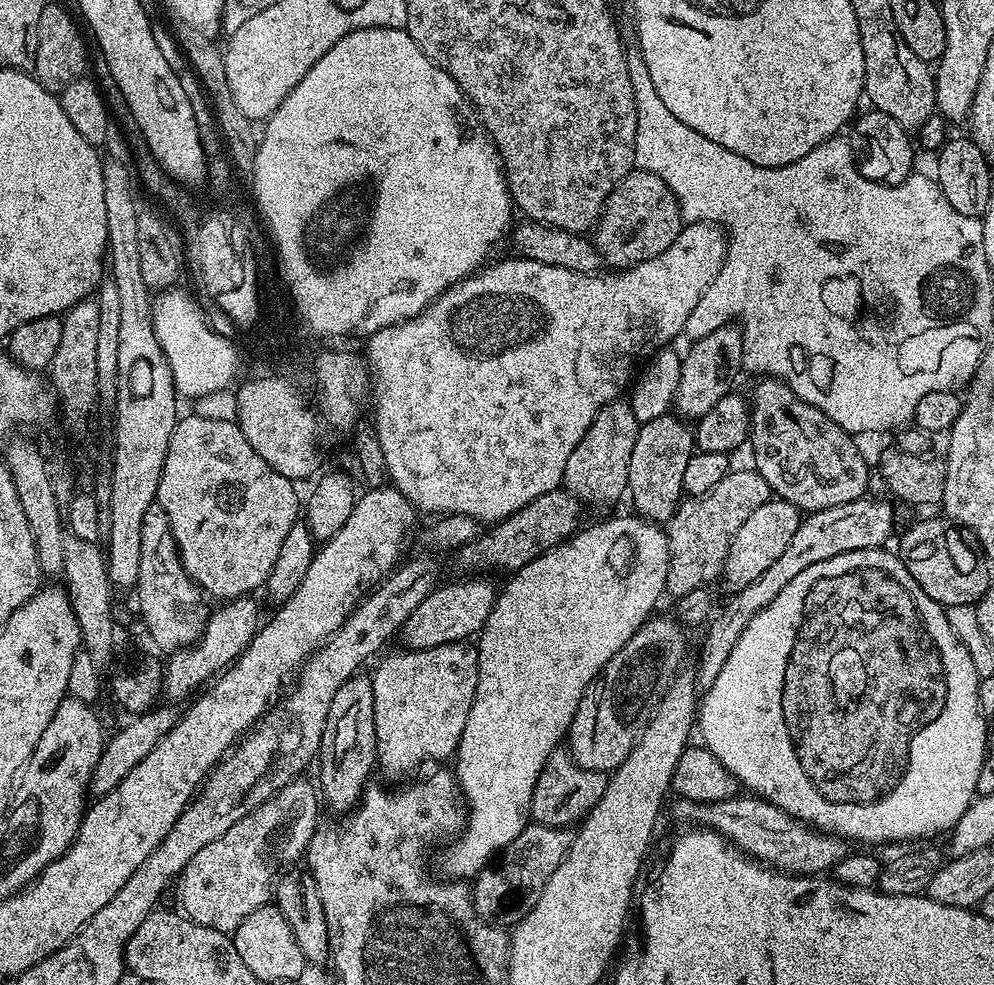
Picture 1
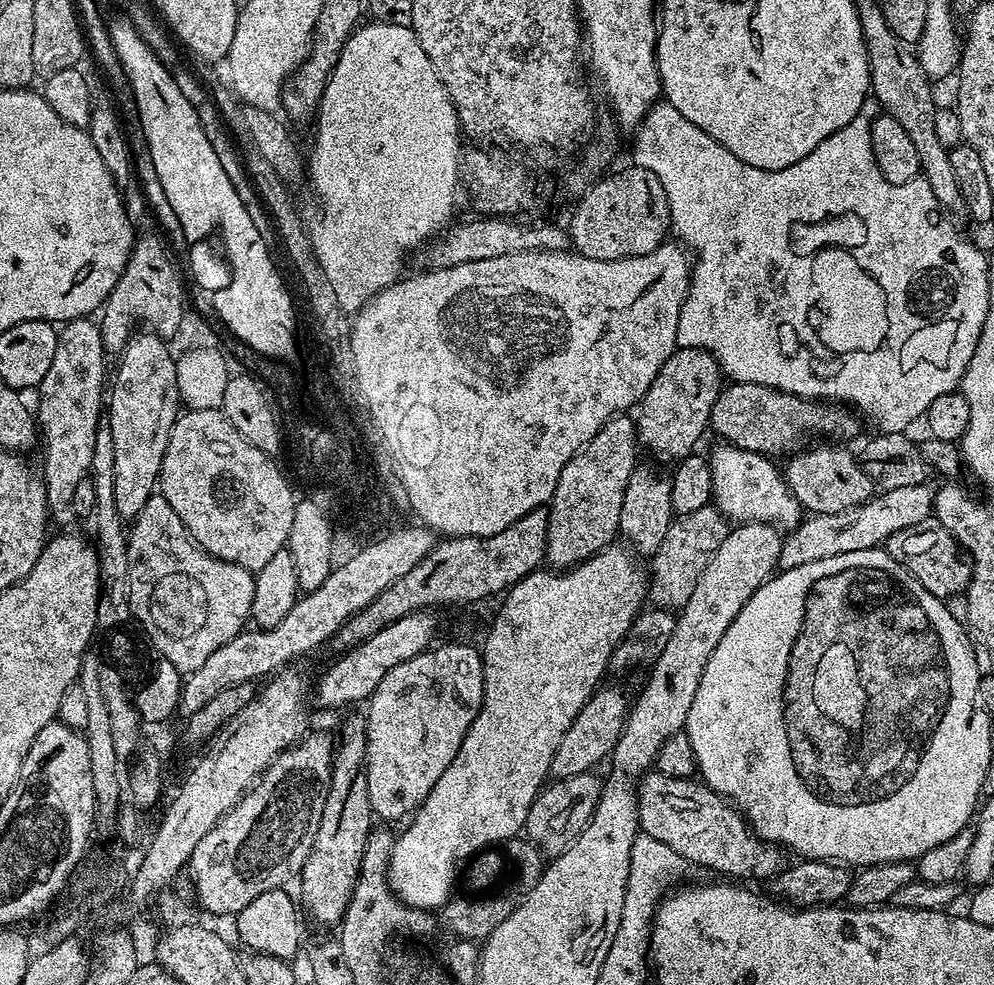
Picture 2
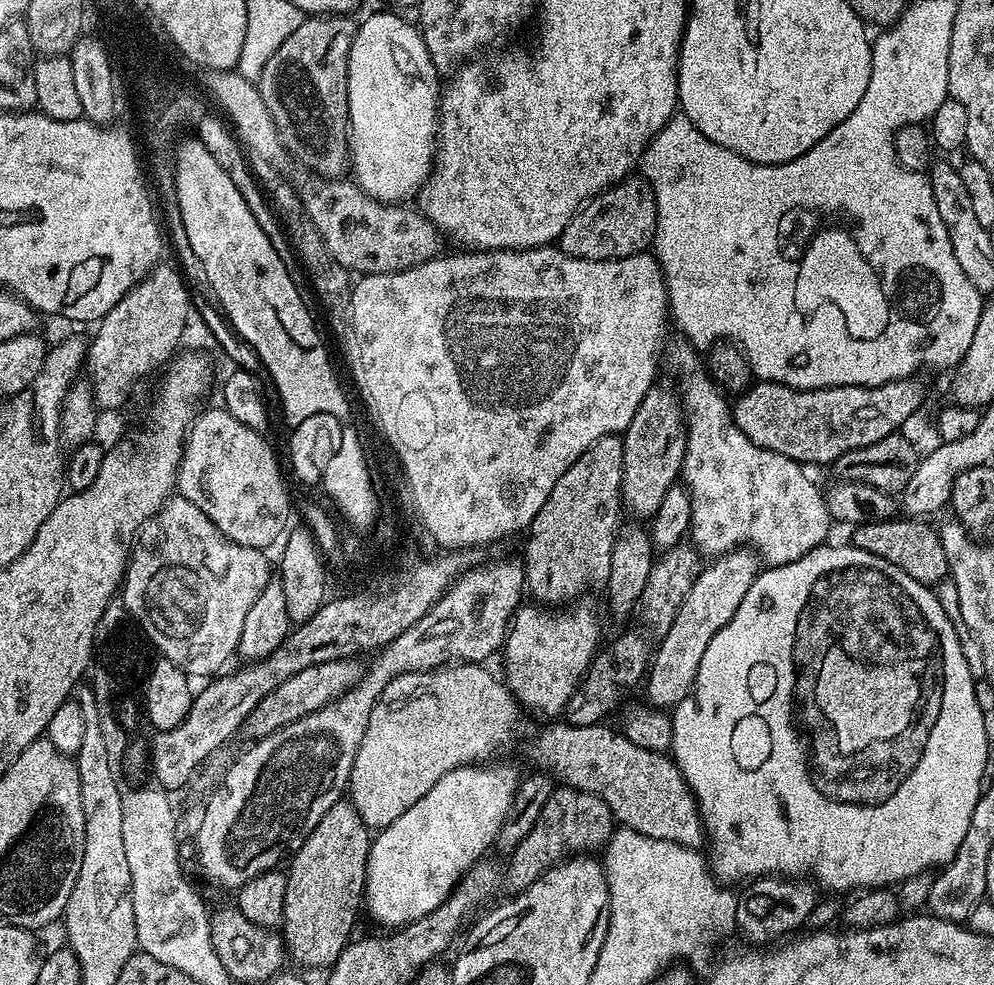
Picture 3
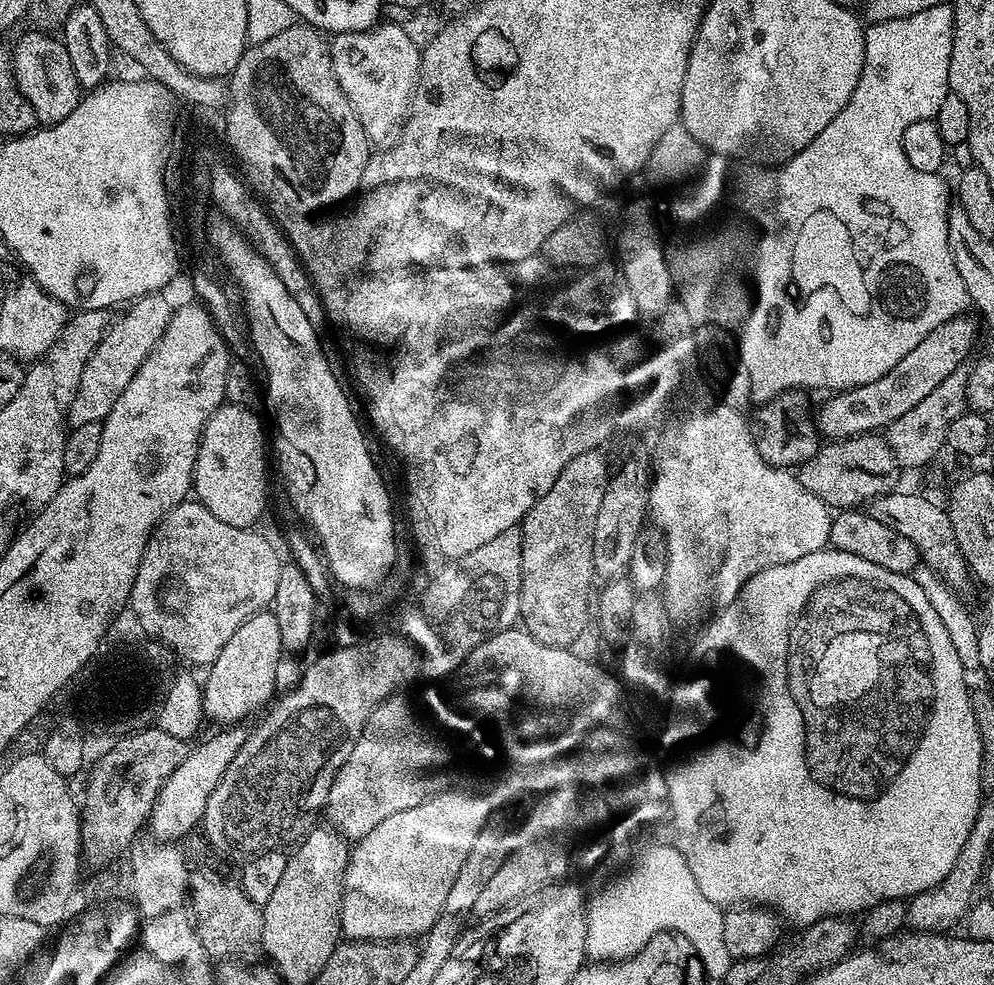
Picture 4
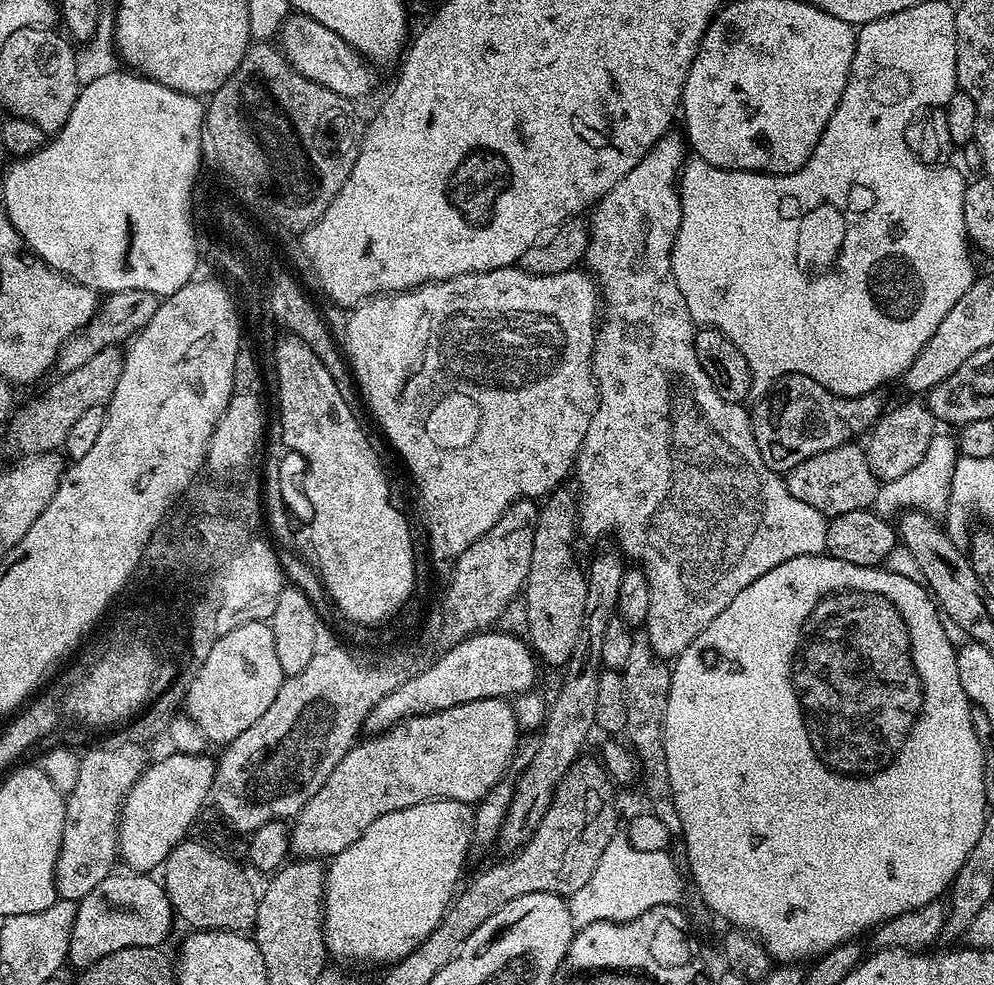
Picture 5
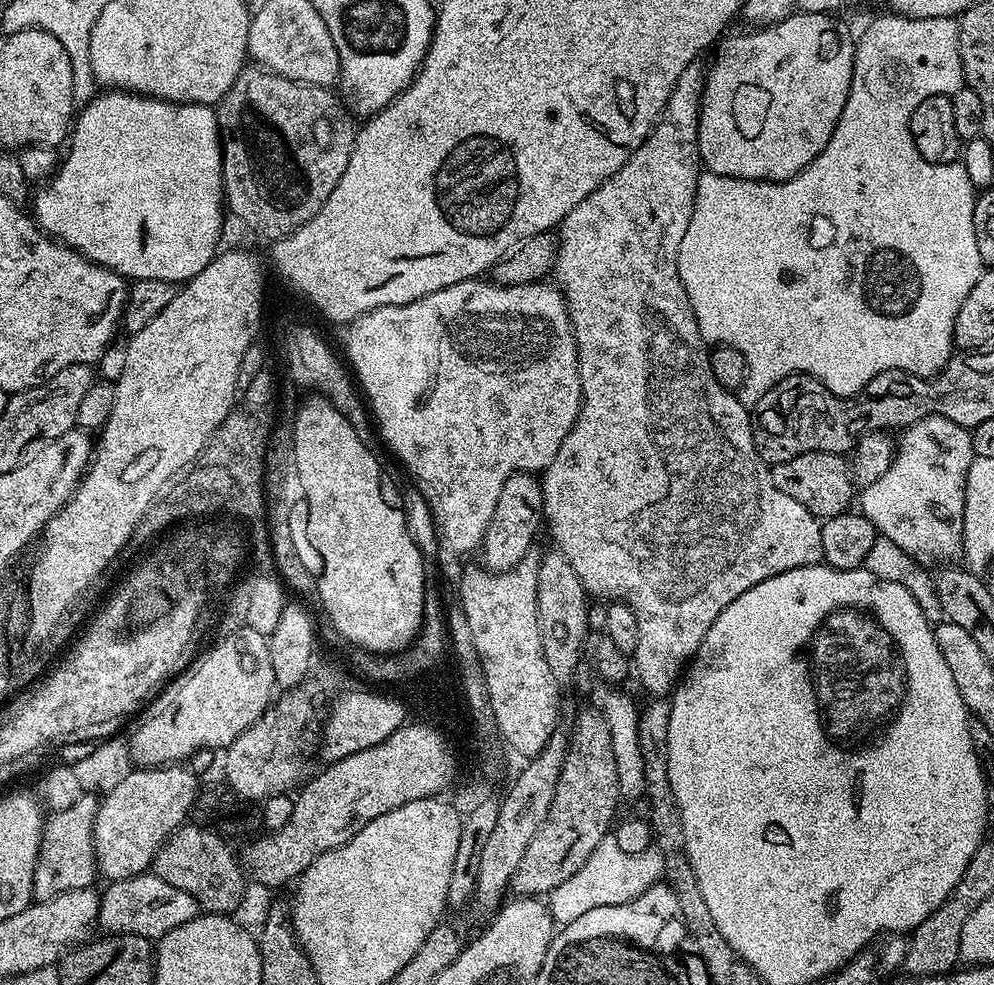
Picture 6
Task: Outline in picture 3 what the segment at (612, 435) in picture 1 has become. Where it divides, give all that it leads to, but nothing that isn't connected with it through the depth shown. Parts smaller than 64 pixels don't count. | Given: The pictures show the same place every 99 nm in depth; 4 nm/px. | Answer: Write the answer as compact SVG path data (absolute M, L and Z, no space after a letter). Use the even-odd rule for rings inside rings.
M607 436L587 448L578 458L578 462L574 462L574 466L570 466L566 474L558 478L558 486L550 490L550 498L542 506L542 510L538 510L532 525L526 529L529 536L524 544L522 563L526 592L533 601L544 606L568 606L577 598L583 597L580 595L587 588L603 589L607 585L610 578L612 547L622 524L620 487L623 445L620 436Z

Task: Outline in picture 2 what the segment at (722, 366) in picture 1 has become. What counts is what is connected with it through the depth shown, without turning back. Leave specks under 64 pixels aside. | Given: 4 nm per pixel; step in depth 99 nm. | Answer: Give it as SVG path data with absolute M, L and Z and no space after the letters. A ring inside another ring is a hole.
M677 347L675 352L666 358L662 370L650 382L650 390L646 390L644 399L638 405L638 413L635 417L636 435L639 443L652 456L657 456L660 460L672 460L679 462L686 457L693 455L697 451L696 443L707 433L712 419L712 407L718 398L722 387L722 373L720 364L709 352L701 348L682 348Z

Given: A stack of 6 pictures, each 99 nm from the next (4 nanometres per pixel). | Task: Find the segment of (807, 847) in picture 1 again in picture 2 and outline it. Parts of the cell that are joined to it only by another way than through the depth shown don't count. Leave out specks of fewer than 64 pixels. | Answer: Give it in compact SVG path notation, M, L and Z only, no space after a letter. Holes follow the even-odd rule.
M649 770L640 777L636 789L636 809L640 819L640 832L650 838L658 838L665 846L670 846L689 865L697 864L700 868L709 868L712 872L721 872L721 877L731 878L736 882L767 882L777 876L786 866L785 849L779 844L770 844L761 839L749 827L743 814L736 805L714 789L696 778L670 778L666 774Z

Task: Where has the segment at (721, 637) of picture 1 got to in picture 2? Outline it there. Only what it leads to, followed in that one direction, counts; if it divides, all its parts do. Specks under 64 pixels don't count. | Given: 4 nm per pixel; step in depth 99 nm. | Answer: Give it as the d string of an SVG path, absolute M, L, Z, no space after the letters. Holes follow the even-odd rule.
M925 482L918 486L898 486L873 495L865 504L850 510L838 510L838 514L812 514L801 519L795 528L783 537L780 545L781 569L802 566L806 562L818 562L822 558L834 558L834 554L846 554L854 550L879 548L898 530L906 526L918 526L918 522L929 519L934 512L936 488Z

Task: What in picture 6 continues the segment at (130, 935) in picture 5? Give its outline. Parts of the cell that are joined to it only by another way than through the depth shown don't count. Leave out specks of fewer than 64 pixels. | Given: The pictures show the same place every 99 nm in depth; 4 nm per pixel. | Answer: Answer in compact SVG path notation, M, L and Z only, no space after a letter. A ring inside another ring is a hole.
M145 874L143 876L135 876L134 878L126 878L125 880L114 880L107 885L108 889L103 889L101 898L100 898L100 914L98 917L99 927L104 927L103 930L108 934L123 934L129 932L135 936L145 936L146 939L150 941L157 941L160 937L165 936L170 930L174 930L178 926L182 926L182 922L190 922L196 916L201 915L202 909L199 904L197 904L196 899L190 894L186 894L184 890L178 890L178 886L170 886L170 882L162 882L162 878L158 878L155 874Z

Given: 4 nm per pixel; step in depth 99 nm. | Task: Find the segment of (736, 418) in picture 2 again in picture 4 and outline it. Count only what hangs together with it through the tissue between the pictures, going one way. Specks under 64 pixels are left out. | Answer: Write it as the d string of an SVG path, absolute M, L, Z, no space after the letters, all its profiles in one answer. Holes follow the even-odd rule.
M961 314L948 320L941 328L926 337L910 354L906 354L882 378L866 382L857 388L846 388L837 391L815 413L814 419L821 437L832 442L849 440L852 436L867 436L887 430L891 424L898 422L902 414L907 414L913 406L918 406L930 390L946 382L954 370L965 367L968 355L976 344L975 315Z

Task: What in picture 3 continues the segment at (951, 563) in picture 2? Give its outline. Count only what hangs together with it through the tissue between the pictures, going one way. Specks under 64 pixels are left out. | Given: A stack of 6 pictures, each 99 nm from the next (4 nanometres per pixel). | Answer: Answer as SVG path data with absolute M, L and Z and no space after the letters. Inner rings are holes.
M877 518L868 524L857 524L851 529L851 547L866 550L866 554L874 554L874 558L882 558L890 562L890 566L898 566L910 578L929 586L936 586L940 579L949 575L946 562L946 550L942 550L939 531L931 528L931 523L920 518Z

